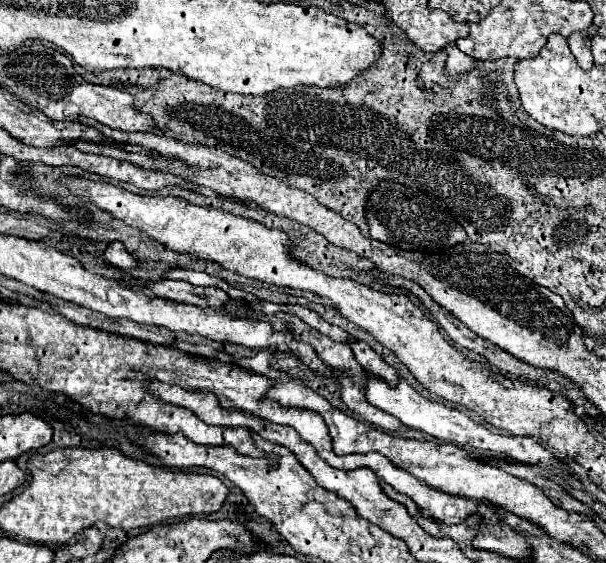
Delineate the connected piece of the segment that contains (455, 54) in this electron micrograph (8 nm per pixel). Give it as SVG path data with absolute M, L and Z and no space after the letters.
M449 45L445 51L447 51L447 55L449 55L449 59L447 59L447 71L445 71L447 77L459 79L459 75L465 75L467 71L471 71L475 59L471 59L469 55L459 53L457 47L453 47L453 45Z

